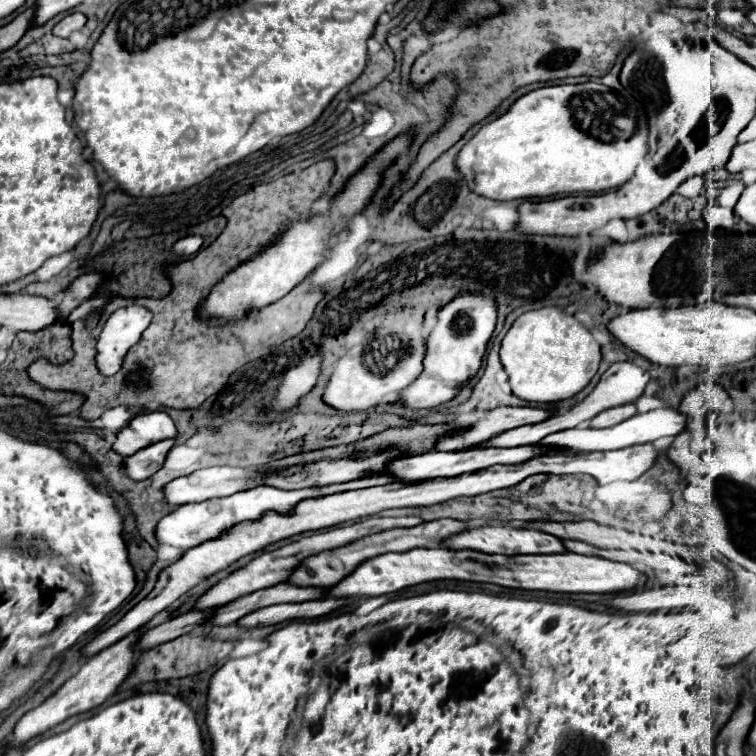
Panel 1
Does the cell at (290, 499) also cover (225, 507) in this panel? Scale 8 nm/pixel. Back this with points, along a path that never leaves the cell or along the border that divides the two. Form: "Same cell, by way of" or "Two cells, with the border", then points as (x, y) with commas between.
Same cell, by way of (257, 502)

